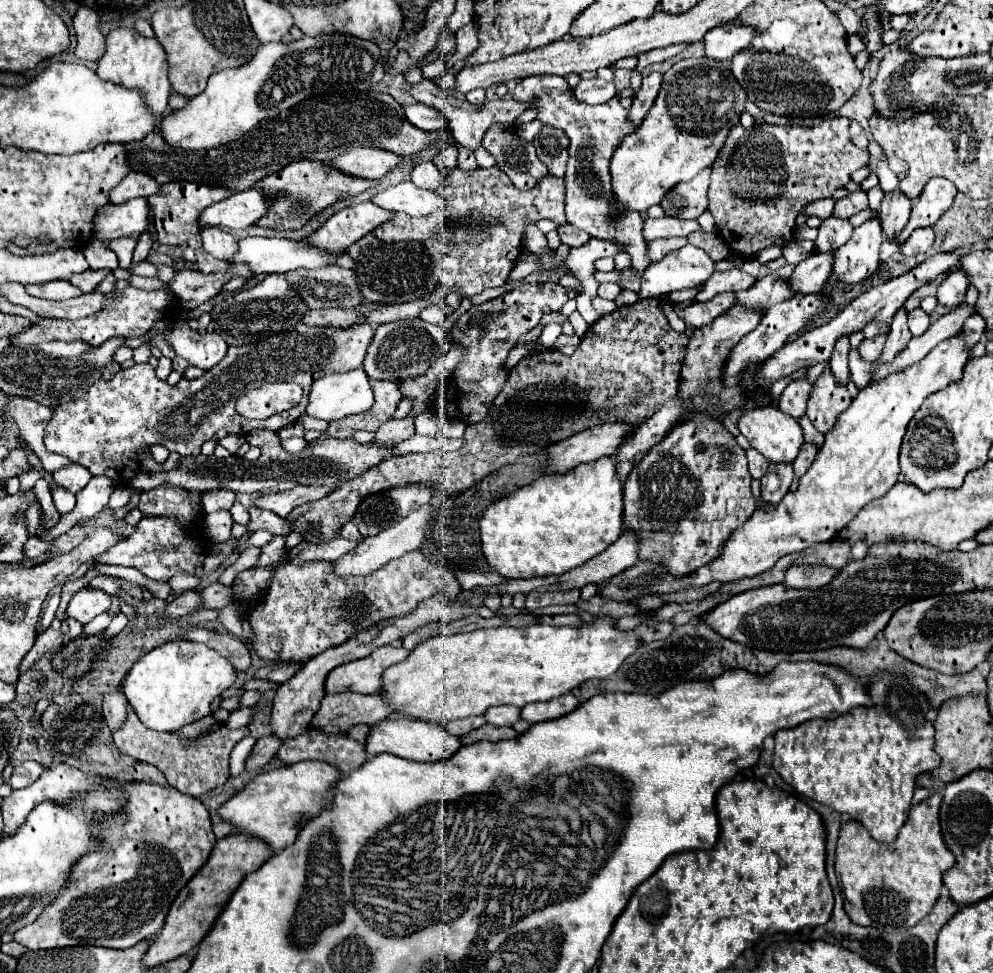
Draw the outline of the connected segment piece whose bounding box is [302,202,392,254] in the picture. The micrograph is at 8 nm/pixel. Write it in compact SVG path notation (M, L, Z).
M372 202L352 204L334 216L330 216L318 230L302 238L304 244L318 248L320 252L338 254L352 246L356 240L372 232L376 226L388 222L392 214Z

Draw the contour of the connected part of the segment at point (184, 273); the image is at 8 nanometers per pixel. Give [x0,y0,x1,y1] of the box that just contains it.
[168,264,250,310]

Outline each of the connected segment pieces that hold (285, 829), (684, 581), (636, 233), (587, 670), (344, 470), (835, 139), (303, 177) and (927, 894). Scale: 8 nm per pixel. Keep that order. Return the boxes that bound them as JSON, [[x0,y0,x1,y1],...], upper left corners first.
[[216,760,340,852],[598,336,970,602],[514,76,648,270],[382,616,640,722],[164,438,392,492],[708,114,868,256],[256,160,374,230],[836,794,954,932]]

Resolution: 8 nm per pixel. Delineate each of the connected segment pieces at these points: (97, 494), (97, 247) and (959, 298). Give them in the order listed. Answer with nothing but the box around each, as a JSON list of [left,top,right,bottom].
[[52,476,116,538],[83,238,119,271],[938,268,970,306]]

